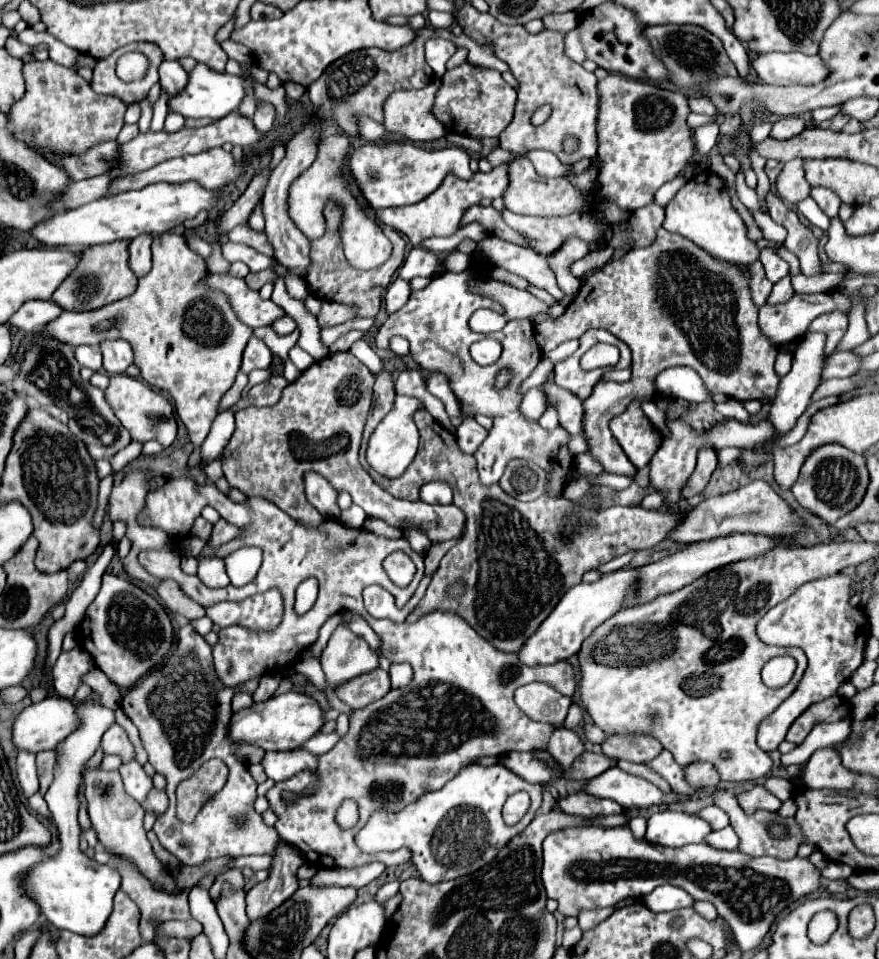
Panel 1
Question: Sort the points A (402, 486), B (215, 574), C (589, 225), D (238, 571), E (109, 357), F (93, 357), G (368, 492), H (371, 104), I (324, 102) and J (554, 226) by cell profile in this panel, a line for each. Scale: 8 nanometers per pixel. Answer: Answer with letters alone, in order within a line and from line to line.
A
B
C J
D
E
F
G
H I

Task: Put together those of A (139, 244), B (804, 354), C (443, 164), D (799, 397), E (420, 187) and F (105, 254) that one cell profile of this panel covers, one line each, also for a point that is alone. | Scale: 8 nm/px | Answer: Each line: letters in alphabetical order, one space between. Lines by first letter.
A
B D
C E
F

